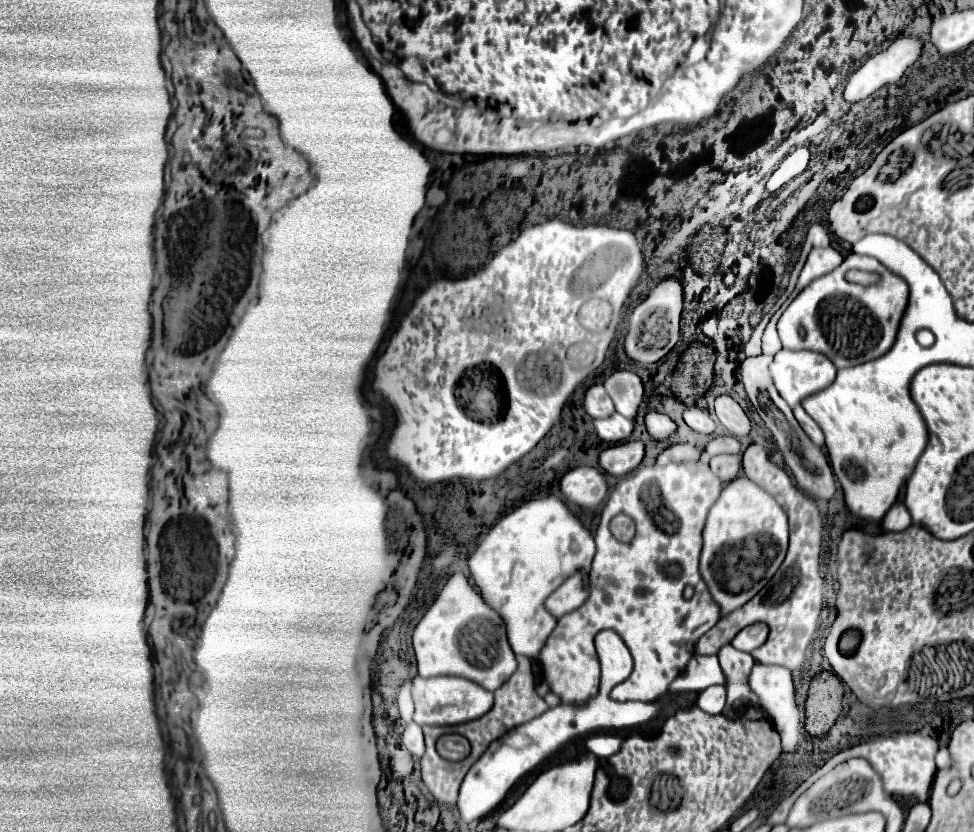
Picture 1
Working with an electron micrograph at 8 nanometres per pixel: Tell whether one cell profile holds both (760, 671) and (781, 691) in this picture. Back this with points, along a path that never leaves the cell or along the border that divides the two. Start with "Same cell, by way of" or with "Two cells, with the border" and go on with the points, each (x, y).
Same cell, by way of (762, 688)

